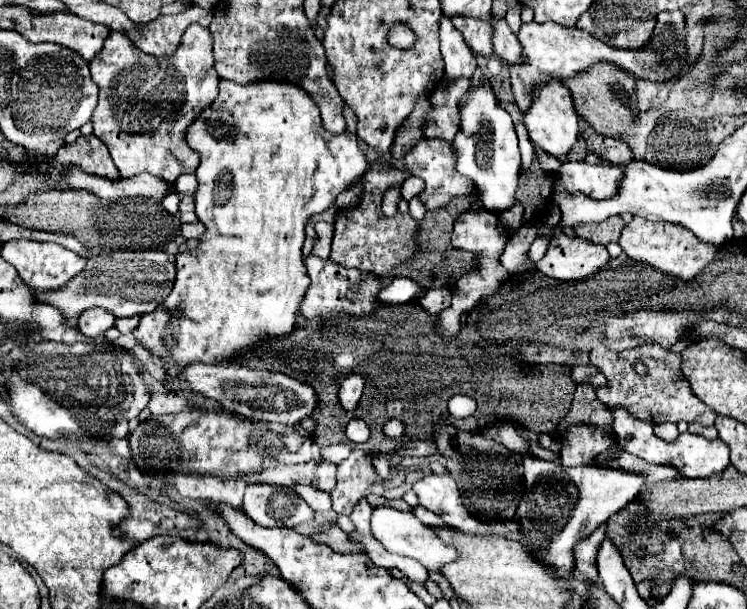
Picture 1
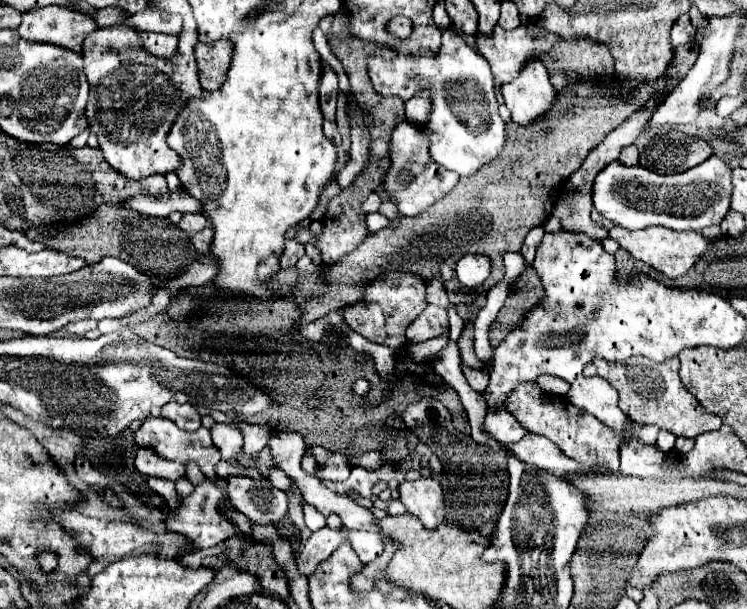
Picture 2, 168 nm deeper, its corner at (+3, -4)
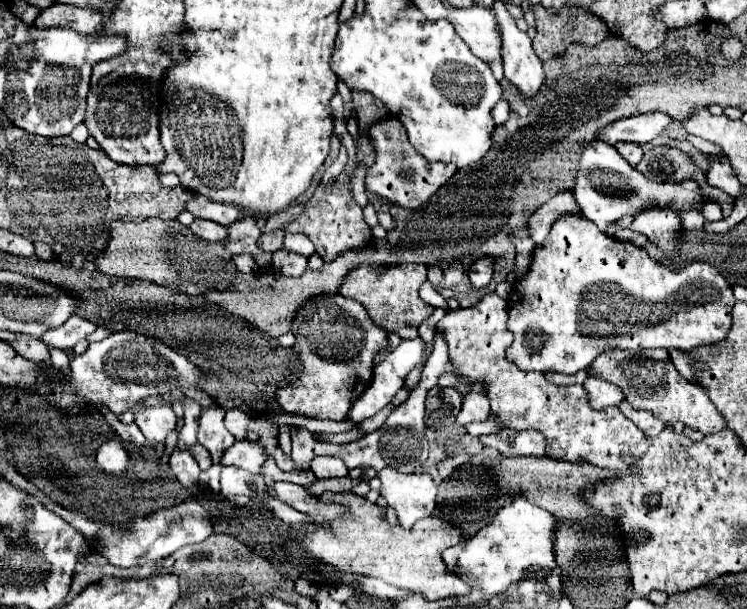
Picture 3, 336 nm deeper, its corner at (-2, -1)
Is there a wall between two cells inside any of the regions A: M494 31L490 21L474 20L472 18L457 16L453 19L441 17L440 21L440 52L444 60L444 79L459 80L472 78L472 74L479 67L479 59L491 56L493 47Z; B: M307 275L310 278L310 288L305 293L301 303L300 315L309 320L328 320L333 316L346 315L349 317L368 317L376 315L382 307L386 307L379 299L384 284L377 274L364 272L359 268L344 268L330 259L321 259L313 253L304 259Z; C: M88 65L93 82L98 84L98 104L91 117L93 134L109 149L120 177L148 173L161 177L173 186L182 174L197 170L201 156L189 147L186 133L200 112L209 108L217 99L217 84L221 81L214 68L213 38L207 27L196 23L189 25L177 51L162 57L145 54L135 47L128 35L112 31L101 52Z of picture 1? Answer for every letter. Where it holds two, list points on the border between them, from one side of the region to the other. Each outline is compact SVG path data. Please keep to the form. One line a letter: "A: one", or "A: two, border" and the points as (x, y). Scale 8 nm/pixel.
A: two, border (451, 19), (450, 22), (477, 58)
B: one
C: one

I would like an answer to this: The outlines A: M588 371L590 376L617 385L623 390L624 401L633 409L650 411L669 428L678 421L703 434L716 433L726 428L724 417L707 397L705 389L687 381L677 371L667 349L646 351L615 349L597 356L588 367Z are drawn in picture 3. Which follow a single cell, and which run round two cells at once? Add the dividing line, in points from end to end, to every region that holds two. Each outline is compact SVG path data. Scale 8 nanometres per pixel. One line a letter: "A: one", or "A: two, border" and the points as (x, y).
A: one

